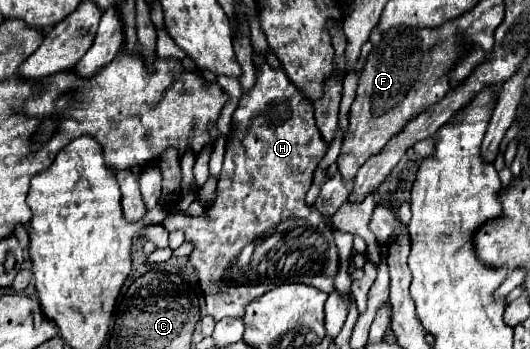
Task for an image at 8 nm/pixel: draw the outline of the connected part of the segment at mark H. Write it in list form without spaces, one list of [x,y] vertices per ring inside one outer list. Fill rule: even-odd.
[[[262,56],[254,58],[254,62],[260,66],[260,76],[254,88],[242,96],[234,112],[234,128],[226,142],[216,200],[198,218],[178,212],[164,220],[164,226],[182,228],[186,242],[194,246],[188,260],[198,274],[198,284],[206,300],[206,314],[214,320],[222,320],[226,316],[242,318],[248,302],[280,284],[300,282],[330,294],[334,290],[334,274],[338,268],[336,244],[330,228],[324,224],[322,216],[314,216],[316,208],[304,202],[312,184],[312,172],[326,154],[326,144],[316,128],[314,106],[310,100],[300,96],[284,70],[272,70]],[[244,244],[254,244],[250,260],[238,260]]]

